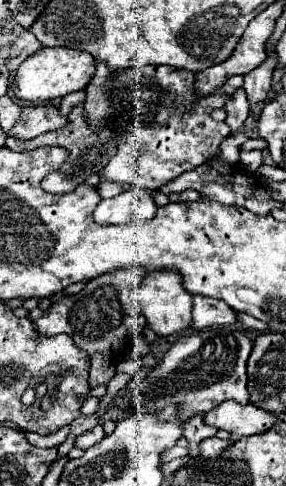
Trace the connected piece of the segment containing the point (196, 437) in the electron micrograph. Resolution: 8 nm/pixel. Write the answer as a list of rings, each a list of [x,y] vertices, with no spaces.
[[[198,415],[184,425],[182,435],[188,441],[188,459],[194,459],[200,455],[200,443],[208,437],[216,437],[216,431],[212,431],[212,427],[208,427],[206,423],[202,423],[202,415]]]

